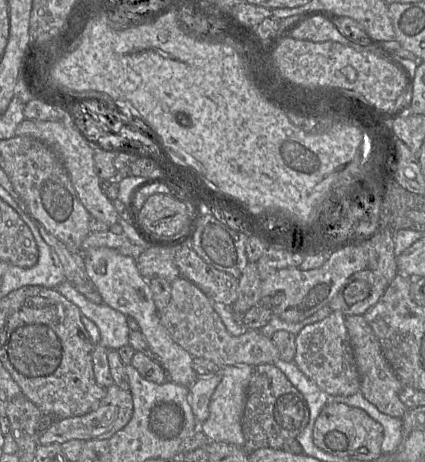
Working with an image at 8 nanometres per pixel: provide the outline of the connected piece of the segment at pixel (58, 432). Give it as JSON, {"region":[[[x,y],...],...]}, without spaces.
{"region":[[[116,385],[106,388],[106,395],[99,407],[87,414],[57,420],[38,437],[39,445],[53,443],[63,444],[69,440],[109,440],[116,432],[125,427],[133,414],[133,400],[129,391],[124,391]]]}

